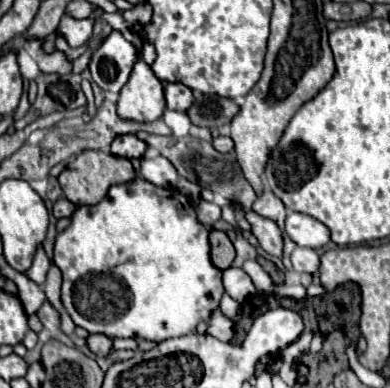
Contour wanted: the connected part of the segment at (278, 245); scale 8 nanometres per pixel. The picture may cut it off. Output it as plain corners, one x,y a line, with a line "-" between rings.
229,201
229,205
233,207
233,211
241,213
249,223
251,223
251,233
257,237
259,245
275,255
275,257
281,257
281,251
283,251
283,239
281,239
281,229
271,221
271,219
265,219
261,215
257,215
255,211
251,209
245,209
243,205
235,205
235,201

